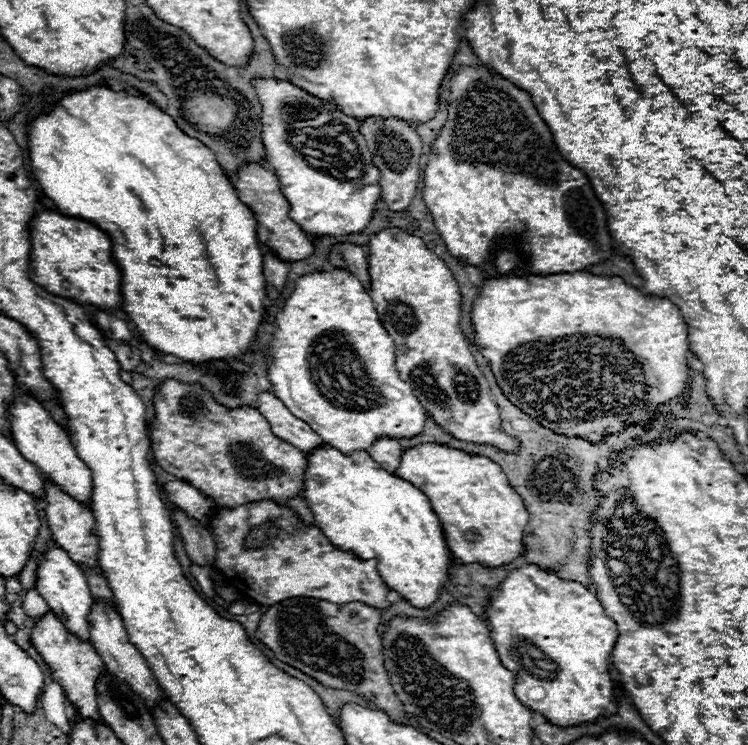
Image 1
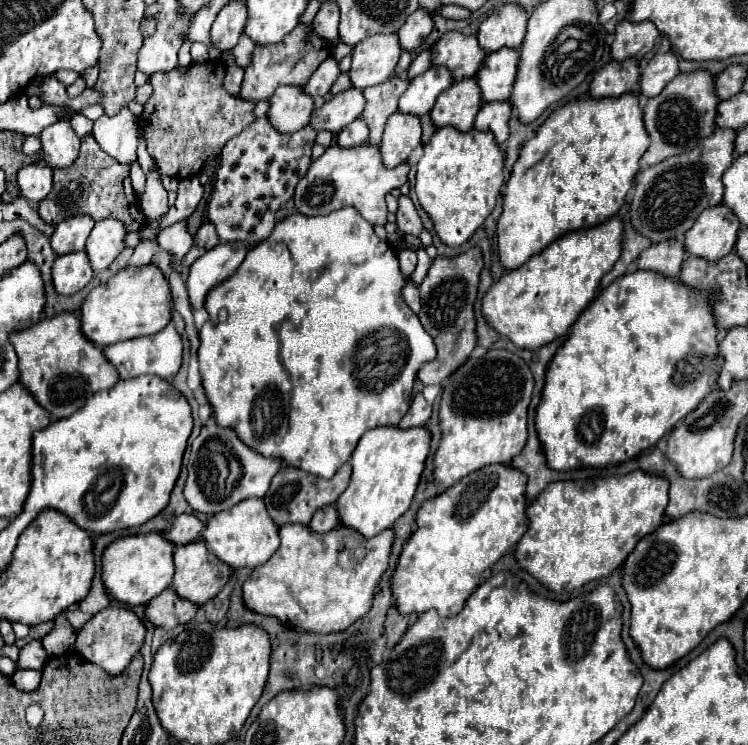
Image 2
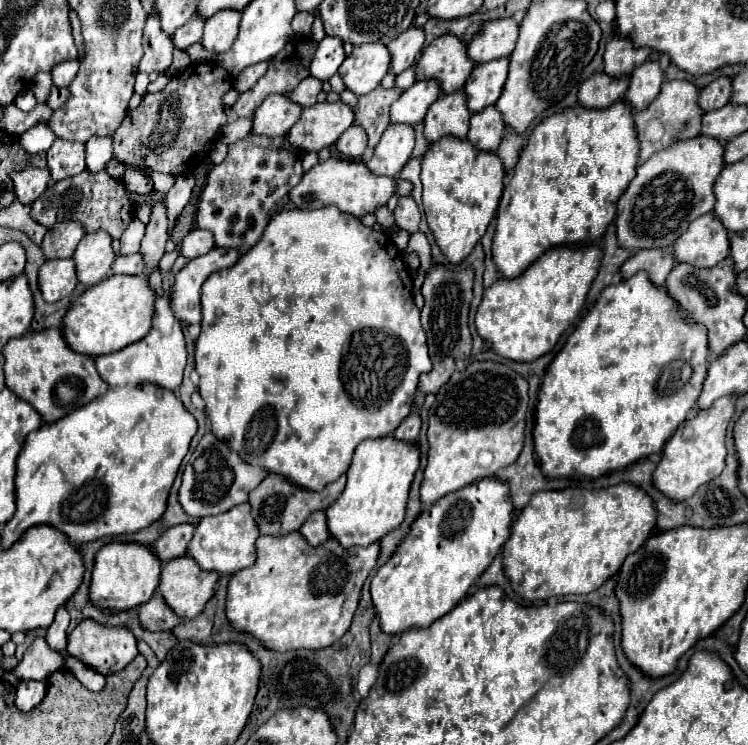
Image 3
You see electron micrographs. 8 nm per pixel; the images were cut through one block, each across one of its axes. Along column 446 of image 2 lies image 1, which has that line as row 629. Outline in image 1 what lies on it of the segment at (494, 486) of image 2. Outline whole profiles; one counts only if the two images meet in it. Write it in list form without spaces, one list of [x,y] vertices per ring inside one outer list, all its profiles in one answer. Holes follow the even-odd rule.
[[[522,564],[520,568],[514,568],[506,574],[506,578],[502,580],[498,592],[494,596],[490,596],[490,600],[484,608],[484,614],[486,614],[486,622],[488,622],[488,628],[490,628],[490,638],[494,640],[494,646],[498,648],[498,656],[502,656],[502,664],[506,664],[506,668],[510,668],[512,672],[518,672],[518,684],[514,684],[514,692],[518,692],[518,700],[522,700],[522,704],[526,704],[530,710],[542,714],[544,718],[548,718],[548,722],[558,724],[558,726],[576,726],[580,722],[594,722],[600,714],[616,712],[616,704],[612,700],[610,654],[612,654],[612,648],[614,648],[616,638],[618,638],[618,628],[606,616],[600,600],[596,598],[596,594],[592,590],[588,590],[580,582],[562,580],[560,576],[556,576],[550,570],[540,570],[536,564]]]

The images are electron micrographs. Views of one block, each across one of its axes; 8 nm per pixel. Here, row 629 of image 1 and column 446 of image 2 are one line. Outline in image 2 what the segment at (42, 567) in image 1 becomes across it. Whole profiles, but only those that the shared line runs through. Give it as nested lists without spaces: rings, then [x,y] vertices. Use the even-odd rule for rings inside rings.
[[[432,66],[424,74],[410,80],[408,90],[400,96],[398,112],[422,116],[432,110],[436,98],[452,84],[452,74],[444,66]]]

